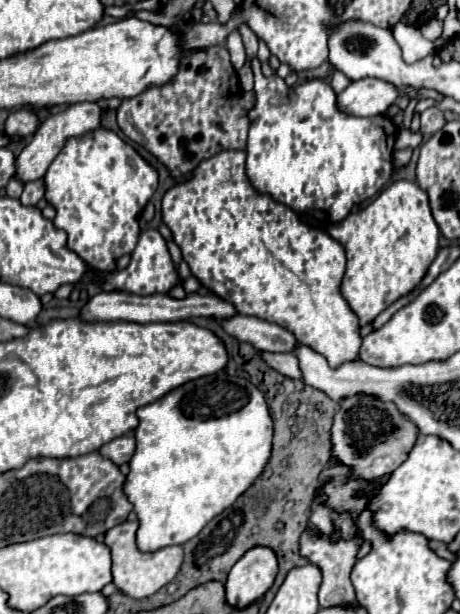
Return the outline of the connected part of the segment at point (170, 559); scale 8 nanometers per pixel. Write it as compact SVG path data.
M122 522L106 532L104 542L112 550L114 584L132 598L146 598L158 592L170 580L174 580L184 560L184 552L182 552L182 546L166 546L156 552L140 552L136 546L136 530L138 530L138 522Z

